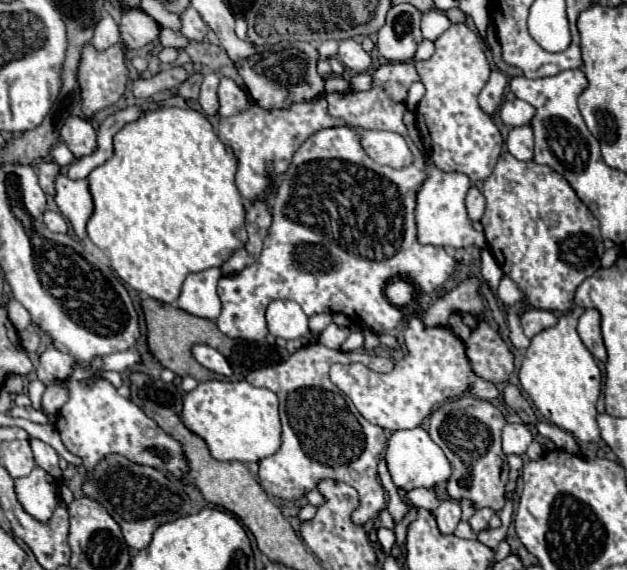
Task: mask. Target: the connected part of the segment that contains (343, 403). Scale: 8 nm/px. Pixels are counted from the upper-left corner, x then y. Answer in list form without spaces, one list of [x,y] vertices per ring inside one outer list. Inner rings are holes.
[[[308,343],[290,355],[288,361],[250,371],[250,375],[246,375],[250,385],[270,389],[280,401],[282,447],[258,463],[258,477],[268,495],[284,501],[304,497],[324,479],[336,479],[352,485],[360,499],[360,505],[352,513],[352,521],[356,525],[366,525],[372,517],[386,509],[386,491],[380,485],[376,471],[386,449],[386,433],[380,427],[366,423],[346,397],[338,397],[338,387],[334,387],[328,377],[328,369],[334,363],[362,363],[378,373],[388,373],[394,367],[390,357],[356,351],[344,353],[328,349],[322,343]]]

